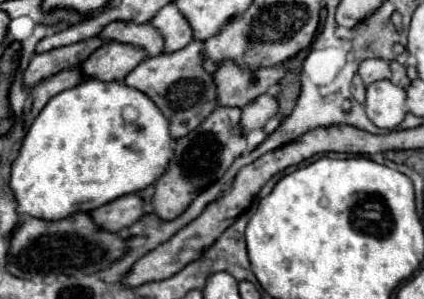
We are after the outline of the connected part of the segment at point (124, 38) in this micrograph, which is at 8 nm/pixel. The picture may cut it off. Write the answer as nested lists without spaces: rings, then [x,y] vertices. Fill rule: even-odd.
[[[115,21],[115,23],[109,23],[97,37],[101,41],[119,41],[119,43],[127,43],[127,45],[145,49],[149,53],[149,57],[155,57],[163,51],[163,39],[151,27],[151,23],[135,25],[129,21]]]

